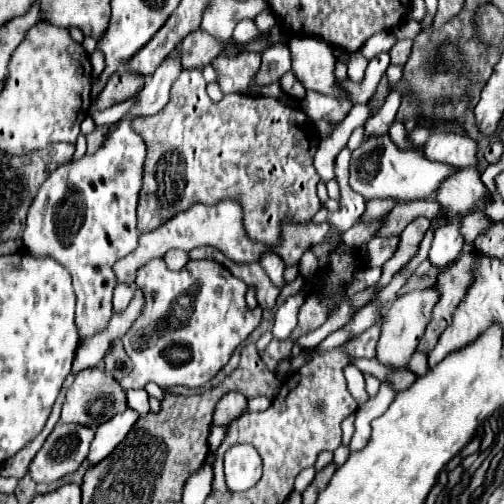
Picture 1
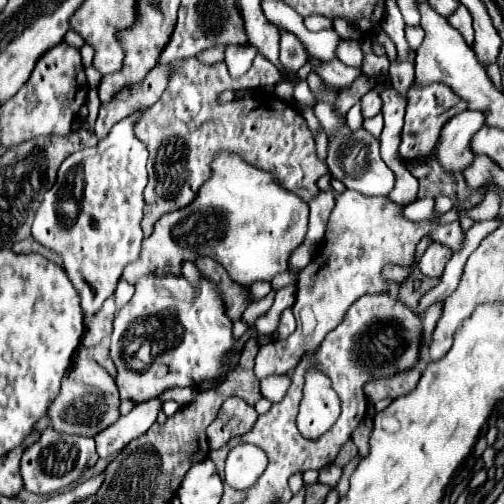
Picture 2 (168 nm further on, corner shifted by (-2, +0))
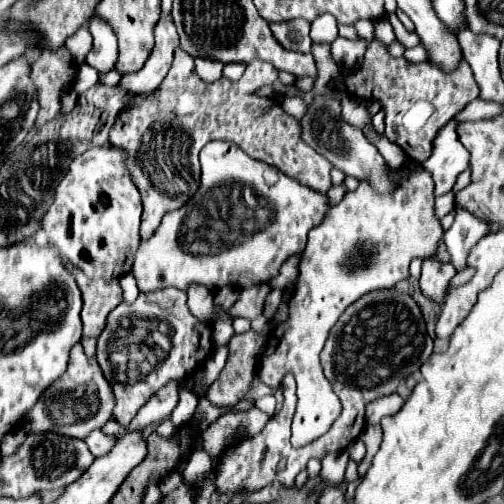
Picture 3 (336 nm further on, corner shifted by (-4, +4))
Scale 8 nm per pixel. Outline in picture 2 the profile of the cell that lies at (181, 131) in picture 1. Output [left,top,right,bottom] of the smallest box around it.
[135,55,329,233]

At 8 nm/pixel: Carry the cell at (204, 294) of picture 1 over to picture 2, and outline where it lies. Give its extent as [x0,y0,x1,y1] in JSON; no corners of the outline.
[111,275,235,403]

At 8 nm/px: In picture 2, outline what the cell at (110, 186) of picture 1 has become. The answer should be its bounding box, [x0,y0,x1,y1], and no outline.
[33,111,147,315]

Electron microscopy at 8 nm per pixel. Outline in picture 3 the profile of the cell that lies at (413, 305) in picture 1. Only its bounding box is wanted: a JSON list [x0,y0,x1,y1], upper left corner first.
[443,207,489,271]

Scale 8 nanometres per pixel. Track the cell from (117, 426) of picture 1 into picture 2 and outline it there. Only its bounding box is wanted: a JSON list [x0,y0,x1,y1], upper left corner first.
[95,399,163,457]

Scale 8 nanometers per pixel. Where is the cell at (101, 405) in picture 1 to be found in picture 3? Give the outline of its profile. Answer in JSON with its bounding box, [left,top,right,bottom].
[23,343,115,439]

